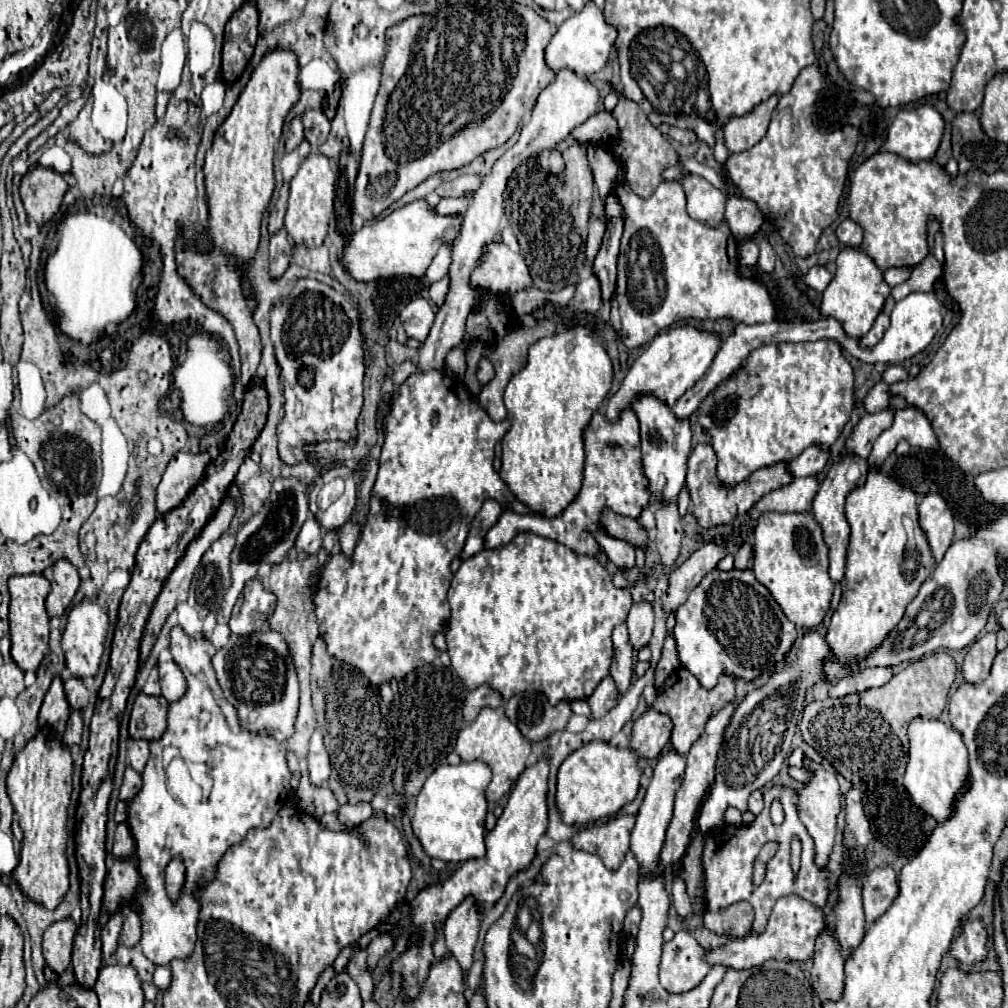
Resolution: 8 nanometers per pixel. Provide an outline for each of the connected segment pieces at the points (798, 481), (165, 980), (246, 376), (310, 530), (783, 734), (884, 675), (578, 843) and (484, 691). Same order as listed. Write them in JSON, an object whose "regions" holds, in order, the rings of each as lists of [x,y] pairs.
{"regions":[[[[794,478],[784,488],[772,490],[760,502],[754,504],[748,526],[752,528],[756,524],[756,518],[766,510],[772,510],[772,512],[806,512],[806,510],[810,510],[816,490],[818,490],[818,478]]],[[[158,966],[156,968],[156,972],[154,972],[154,984],[160,990],[168,988],[168,984],[170,984],[170,970],[168,970],[168,966]]],[[[276,46],[264,54],[260,64],[252,72],[246,88],[242,90],[238,102],[234,104],[230,116],[216,130],[214,142],[206,152],[204,178],[210,212],[210,238],[214,250],[184,250],[182,242],[178,242],[176,248],[178,272],[188,280],[188,284],[206,306],[226,316],[236,332],[242,360],[240,382],[244,388],[258,380],[256,370],[260,364],[262,346],[258,328],[252,322],[254,302],[242,296],[240,266],[254,256],[260,240],[260,220],[274,190],[274,148],[280,140],[282,124],[288,110],[300,98],[298,74],[300,66],[296,56],[292,56],[292,50]]],[[[308,518],[296,538],[296,556],[298,558],[308,558],[316,554],[322,546],[322,530],[320,524],[314,518]]],[[[808,630],[800,642],[800,652],[796,660],[776,670],[762,688],[756,688],[744,696],[724,734],[722,750],[716,762],[716,782],[712,784],[698,812],[696,824],[700,832],[710,832],[712,828],[720,826],[728,806],[746,812],[748,796],[780,772],[786,756],[792,750],[792,736],[802,716],[806,694],[818,682],[828,682],[828,678],[824,676],[824,662],[832,658],[834,656],[828,648],[826,638],[816,630]]],[[[866,668],[858,674],[850,674],[846,678],[842,678],[840,682],[832,684],[828,688],[830,698],[842,698],[848,694],[856,694],[856,692],[864,692],[868,688],[878,688],[882,684],[886,684],[892,678],[892,668]]],[[[632,814],[610,818],[600,826],[586,826],[574,834],[572,844],[576,850],[584,850],[602,858],[602,862],[616,870],[630,848],[630,834],[636,818]]],[[[480,686],[472,692],[468,692],[468,696],[464,700],[464,708],[462,708],[462,718],[464,718],[464,722],[472,722],[484,706],[498,708],[500,702],[502,702],[502,698],[498,692],[494,692],[488,686]]]]}

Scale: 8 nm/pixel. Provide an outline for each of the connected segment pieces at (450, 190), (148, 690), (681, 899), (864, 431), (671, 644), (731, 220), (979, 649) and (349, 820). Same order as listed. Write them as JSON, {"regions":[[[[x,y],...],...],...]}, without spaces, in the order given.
{"regions":[[[[464,174],[464,176],[458,176],[450,182],[444,182],[436,188],[436,194],[442,196],[442,198],[450,198],[450,196],[468,196],[472,198],[474,192],[476,192],[476,184],[480,184],[480,174]]],[[[156,668],[150,672],[148,682],[144,684],[142,692],[148,694],[148,696],[160,696],[160,684],[158,684],[158,672],[156,672]]],[[[676,878],[676,882],[672,884],[672,904],[674,904],[678,916],[688,918],[692,914],[690,898],[686,894],[686,886],[684,886],[684,880],[682,878]]],[[[894,408],[864,414],[846,440],[846,452],[854,452],[862,458],[868,458],[868,452],[872,452],[872,444],[876,442],[880,432],[884,432],[884,428],[892,424],[892,416],[896,416]]],[[[672,634],[666,636],[666,642],[664,642],[664,650],[662,650],[662,658],[656,666],[656,686],[662,686],[662,682],[676,670],[680,668],[680,658],[678,658],[678,652],[676,652],[676,640]]],[[[726,194],[724,218],[728,220],[728,226],[738,240],[752,238],[764,224],[764,216],[756,204],[738,194]]],[[[997,630],[988,632],[968,648],[968,654],[962,664],[964,680],[982,682],[988,676],[990,664],[996,656],[996,632]]],[[[360,802],[356,806],[350,806],[350,804],[344,804],[340,810],[338,810],[338,820],[344,824],[344,826],[358,826],[360,822],[368,820],[372,816],[372,806],[366,804],[366,802]]]]}

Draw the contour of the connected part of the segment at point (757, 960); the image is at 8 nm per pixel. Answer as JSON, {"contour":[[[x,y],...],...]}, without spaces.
{"contour":[[[784,896],[776,902],[768,928],[762,934],[750,934],[744,940],[734,940],[728,942],[722,948],[714,948],[708,950],[706,960],[710,964],[726,964],[730,968],[736,970],[744,970],[744,968],[754,968],[764,964],[766,960],[774,958],[774,960],[786,960],[786,962],[804,962],[808,958],[812,958],[814,954],[814,940],[820,934],[820,930],[826,924],[826,916],[822,912],[822,908],[816,908],[812,904],[808,904],[806,900],[802,900],[800,896]]]}

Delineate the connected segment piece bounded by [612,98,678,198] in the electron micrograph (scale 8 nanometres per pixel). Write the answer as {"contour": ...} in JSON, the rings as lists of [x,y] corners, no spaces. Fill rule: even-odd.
{"contour":[[[620,98],[616,108],[612,110],[612,114],[616,116],[620,132],[622,132],[622,136],[616,142],[612,142],[612,152],[626,164],[626,170],[628,170],[626,180],[628,180],[630,188],[638,196],[648,198],[656,190],[656,186],[662,182],[662,170],[668,166],[674,166],[678,162],[678,154],[670,146],[670,142],[666,138],[662,138],[660,130],[648,122],[646,114],[638,108],[636,102]]]}

